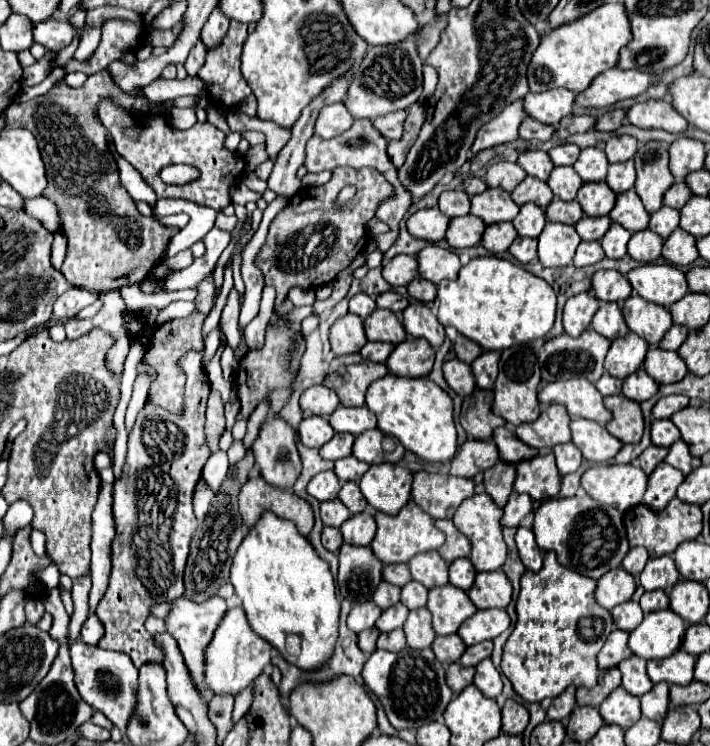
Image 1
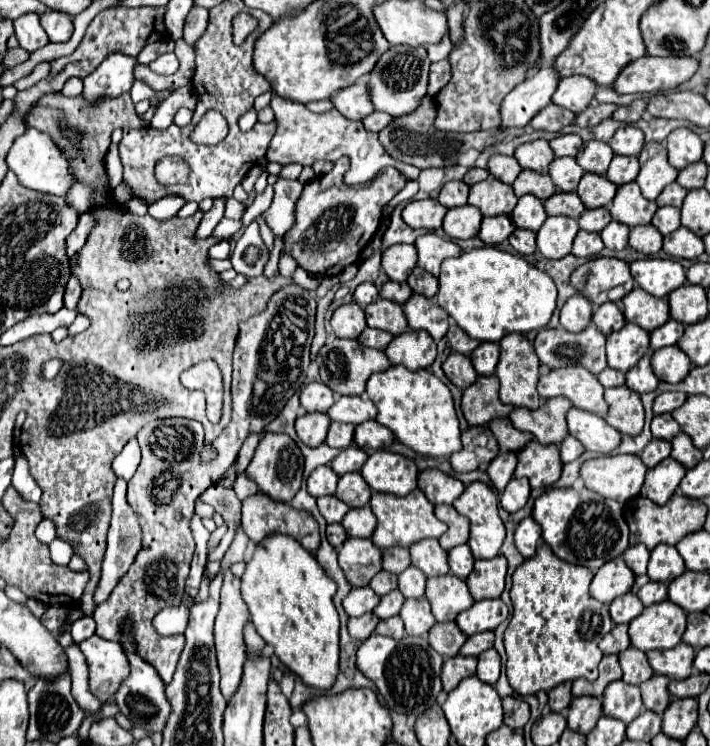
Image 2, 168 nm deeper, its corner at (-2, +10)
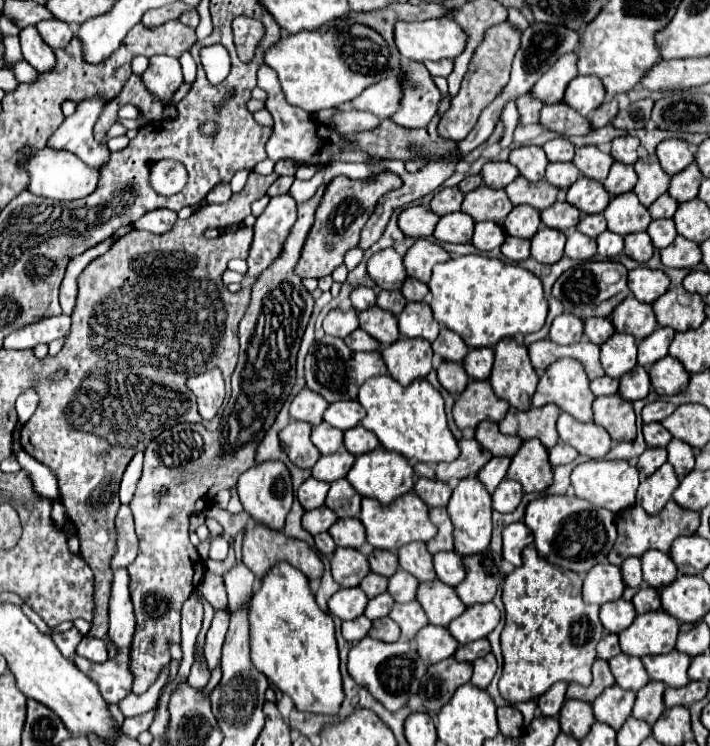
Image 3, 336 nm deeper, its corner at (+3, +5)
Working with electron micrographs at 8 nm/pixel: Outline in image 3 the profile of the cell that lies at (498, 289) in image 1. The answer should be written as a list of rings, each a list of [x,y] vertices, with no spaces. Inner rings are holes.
[[[463,255],[463,257],[455,257],[433,267],[429,289],[433,295],[431,299],[433,317],[447,329],[459,333],[461,339],[465,339],[469,347],[495,347],[505,337],[515,337],[517,333],[527,335],[527,333],[539,331],[549,311],[549,305],[543,293],[543,283],[539,277],[535,277],[531,271],[523,267],[517,267],[499,259],[489,259],[483,255]]]

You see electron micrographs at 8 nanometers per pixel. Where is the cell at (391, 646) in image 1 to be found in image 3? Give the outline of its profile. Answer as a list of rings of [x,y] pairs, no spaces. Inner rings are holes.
[[[389,617],[383,619],[375,619],[373,627],[369,631],[369,637],[385,641],[385,643],[393,643],[399,639],[399,625],[395,621],[391,621]]]

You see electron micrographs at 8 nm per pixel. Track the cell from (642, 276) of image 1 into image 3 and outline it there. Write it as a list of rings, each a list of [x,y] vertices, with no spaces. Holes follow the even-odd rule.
[[[637,267],[629,271],[629,289],[639,301],[653,303],[669,289],[669,277],[659,269]]]

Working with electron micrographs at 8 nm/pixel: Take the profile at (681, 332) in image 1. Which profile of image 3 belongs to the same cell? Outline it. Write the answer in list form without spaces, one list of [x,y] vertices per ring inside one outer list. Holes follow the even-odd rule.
[[[657,327],[649,337],[645,337],[639,343],[639,357],[637,357],[639,365],[651,367],[655,361],[665,357],[673,335],[675,335],[675,331],[671,327]]]

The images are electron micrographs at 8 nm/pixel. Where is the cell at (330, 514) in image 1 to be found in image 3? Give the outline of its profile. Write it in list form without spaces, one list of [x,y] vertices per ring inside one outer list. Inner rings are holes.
[[[317,507],[313,511],[307,511],[303,515],[303,527],[311,533],[311,535],[317,535],[317,533],[323,533],[323,531],[329,531],[329,527],[337,521],[337,515],[333,515],[333,511],[329,511],[329,507]]]

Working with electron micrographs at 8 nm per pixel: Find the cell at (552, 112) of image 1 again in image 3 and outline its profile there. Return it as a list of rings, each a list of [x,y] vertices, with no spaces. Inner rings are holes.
[[[575,77],[565,89],[563,103],[573,107],[579,115],[589,117],[603,103],[603,97],[605,97],[605,89],[599,79]]]

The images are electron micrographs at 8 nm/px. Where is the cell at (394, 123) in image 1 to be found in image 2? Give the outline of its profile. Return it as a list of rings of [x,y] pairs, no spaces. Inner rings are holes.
[[[372,112],[372,114],[368,114],[368,116],[362,120],[362,124],[364,124],[364,128],[366,128],[368,132],[378,132],[378,130],[382,130],[386,124],[390,124],[390,122],[392,122],[392,116],[386,114],[386,112]]]

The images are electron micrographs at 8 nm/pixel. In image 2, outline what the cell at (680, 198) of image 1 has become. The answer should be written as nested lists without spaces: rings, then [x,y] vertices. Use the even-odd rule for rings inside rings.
[[[672,182],[656,198],[656,204],[658,206],[676,206],[676,208],[680,208],[682,202],[684,202],[684,196],[686,196],[686,190],[682,186],[678,186],[678,182]]]

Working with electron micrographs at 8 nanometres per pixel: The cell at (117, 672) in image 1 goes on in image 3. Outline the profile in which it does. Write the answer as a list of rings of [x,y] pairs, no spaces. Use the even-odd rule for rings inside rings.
[[[85,635],[83,641],[77,645],[77,655],[85,657],[85,659],[89,659],[89,661],[103,663],[103,661],[107,661],[107,645],[105,645],[103,639]]]

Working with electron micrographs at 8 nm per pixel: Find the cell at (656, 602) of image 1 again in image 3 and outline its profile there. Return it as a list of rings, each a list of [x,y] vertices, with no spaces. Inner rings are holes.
[[[643,585],[637,595],[633,597],[633,605],[637,609],[637,613],[649,613],[649,611],[657,611],[661,609],[661,601],[659,601],[659,591],[653,587]]]

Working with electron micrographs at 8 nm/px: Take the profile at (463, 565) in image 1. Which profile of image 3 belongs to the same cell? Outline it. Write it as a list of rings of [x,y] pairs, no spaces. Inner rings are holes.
[[[455,551],[437,553],[433,557],[433,563],[435,563],[437,579],[441,579],[443,583],[447,583],[451,587],[457,587],[465,579],[465,567],[463,567],[461,555],[457,555]]]

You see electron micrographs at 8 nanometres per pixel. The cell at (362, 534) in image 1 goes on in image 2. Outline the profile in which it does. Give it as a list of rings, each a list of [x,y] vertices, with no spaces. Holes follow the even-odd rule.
[[[368,506],[364,508],[352,508],[342,520],[342,526],[348,536],[354,538],[370,538],[376,528],[376,518]]]

